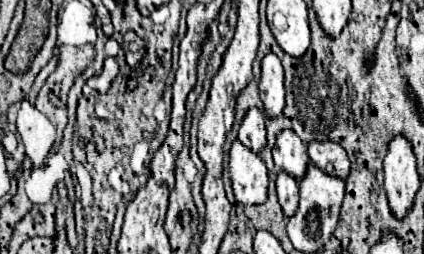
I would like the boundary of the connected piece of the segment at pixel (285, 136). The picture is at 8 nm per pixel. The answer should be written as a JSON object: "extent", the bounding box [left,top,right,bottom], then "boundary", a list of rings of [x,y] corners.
{"extent":[272,128,310,180],"boundary":[[[290,128],[282,130],[276,136],[272,156],[274,156],[276,166],[286,170],[296,180],[302,178],[302,174],[306,172],[306,162],[310,162],[308,154],[306,154],[306,144],[302,144],[302,140]]]}

